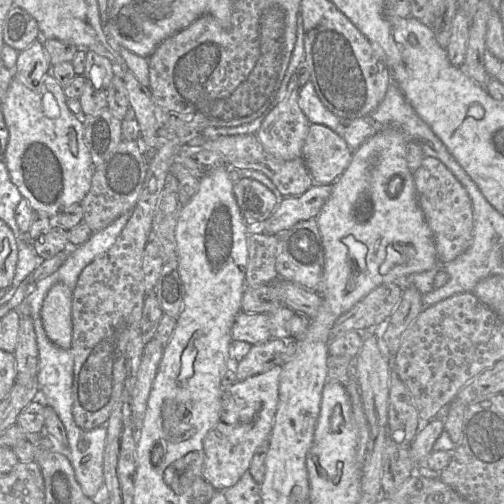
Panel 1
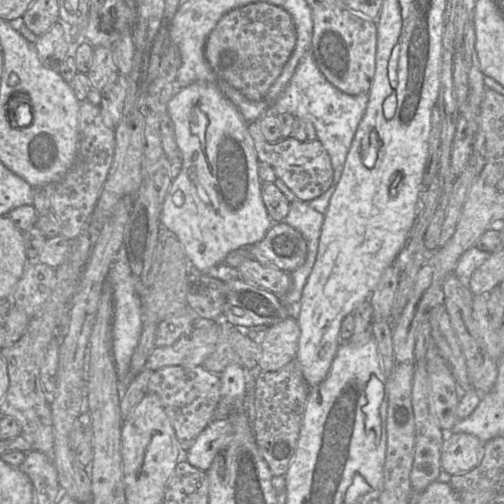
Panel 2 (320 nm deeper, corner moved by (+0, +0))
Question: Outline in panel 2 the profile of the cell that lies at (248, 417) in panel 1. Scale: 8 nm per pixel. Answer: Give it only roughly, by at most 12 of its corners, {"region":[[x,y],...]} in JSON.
{"region":[[229,418],[211,421],[186,452],[207,472],[233,438]]}

